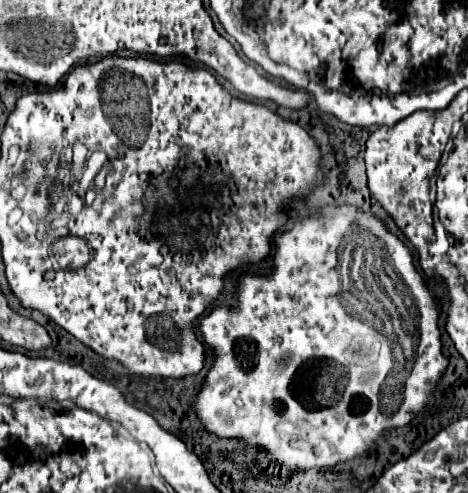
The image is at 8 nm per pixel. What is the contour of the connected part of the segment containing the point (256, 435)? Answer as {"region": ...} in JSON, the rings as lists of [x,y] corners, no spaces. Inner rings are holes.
{"region":[[[350,204],[326,206],[324,210],[320,210],[320,216],[328,216],[326,224],[320,224],[320,218],[318,220],[306,218],[306,220],[298,220],[292,230],[280,234],[276,238],[274,272],[270,276],[242,276],[236,292],[236,306],[234,308],[228,304],[218,306],[212,310],[210,318],[204,318],[200,322],[200,332],[206,338],[206,342],[214,348],[216,360],[212,370],[206,376],[200,396],[192,400],[192,408],[196,416],[200,418],[200,422],[208,432],[222,438],[238,438],[252,446],[264,448],[276,462],[280,462],[284,468],[292,472],[308,470],[308,468],[330,468],[338,462],[352,460],[354,456],[370,450],[384,428],[406,426],[426,406],[428,396],[432,394],[436,382],[440,380],[442,372],[448,366],[448,360],[444,358],[442,344],[440,344],[438,306],[434,304],[434,294],[428,290],[422,276],[414,268],[412,252],[408,250],[408,246],[404,246],[394,234],[390,234],[378,218]],[[294,400],[310,400],[310,410],[296,410],[300,406],[292,406],[296,404]]]}

